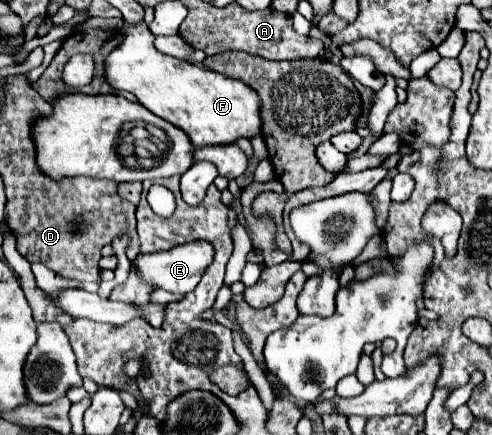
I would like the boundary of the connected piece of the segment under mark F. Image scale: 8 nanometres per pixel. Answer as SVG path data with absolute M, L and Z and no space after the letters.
M146 24L130 26L130 32L122 32L122 36L122 46L106 58L106 82L114 90L132 92L152 114L184 130L196 148L232 144L240 136L260 134L260 98L250 86L158 52Z

